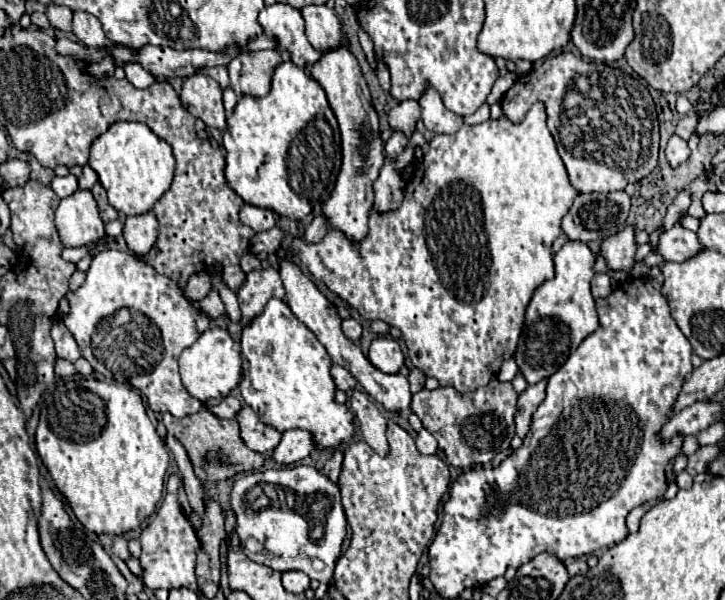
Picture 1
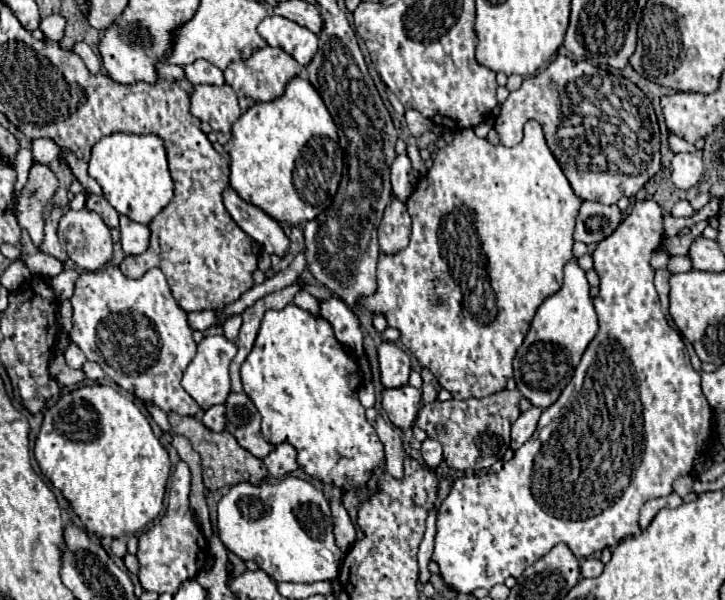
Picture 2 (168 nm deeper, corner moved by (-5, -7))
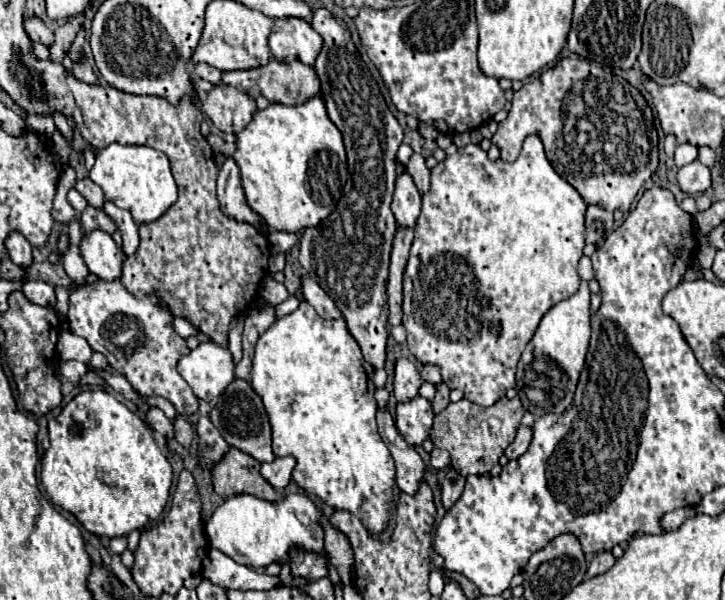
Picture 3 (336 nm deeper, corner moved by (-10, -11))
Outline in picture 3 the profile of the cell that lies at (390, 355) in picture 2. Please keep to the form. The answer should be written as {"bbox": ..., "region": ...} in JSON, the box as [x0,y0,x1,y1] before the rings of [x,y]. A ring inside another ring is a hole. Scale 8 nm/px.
{"bbox":[393,358,423,402],"region":[[[399,358],[397,360],[397,366],[395,366],[395,382],[393,382],[395,398],[399,402],[413,400],[419,394],[421,384],[423,384],[423,378],[417,372],[417,368],[409,360]]]}

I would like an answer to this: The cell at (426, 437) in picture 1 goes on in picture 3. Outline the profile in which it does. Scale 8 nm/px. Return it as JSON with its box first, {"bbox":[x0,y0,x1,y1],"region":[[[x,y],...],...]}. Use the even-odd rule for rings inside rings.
{"bbox":[431,448,449,470],"region":[[[435,448],[435,450],[431,452],[431,466],[437,468],[437,470],[447,468],[447,466],[449,466],[449,452]]]}

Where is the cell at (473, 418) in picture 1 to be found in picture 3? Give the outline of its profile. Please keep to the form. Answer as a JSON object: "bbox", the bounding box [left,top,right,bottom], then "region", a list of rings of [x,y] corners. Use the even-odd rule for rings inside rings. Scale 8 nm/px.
{"bbox":[429,398,525,476],"region":[[[463,398],[459,402],[451,402],[441,414],[435,416],[429,436],[437,448],[443,448],[451,454],[451,466],[461,476],[485,474],[497,464],[499,456],[513,442],[515,432],[521,424],[523,412],[525,410],[517,398],[513,398],[513,400],[501,398],[497,404],[493,404],[489,408],[477,406]]]}

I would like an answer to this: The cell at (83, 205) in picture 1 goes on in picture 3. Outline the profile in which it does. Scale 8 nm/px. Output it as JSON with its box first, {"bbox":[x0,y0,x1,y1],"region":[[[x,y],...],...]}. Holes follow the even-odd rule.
{"bbox":[81,230,123,280],"region":[[[95,230],[87,236],[83,236],[81,256],[85,258],[85,264],[87,264],[89,272],[99,276],[101,280],[121,278],[123,252],[107,232]]]}

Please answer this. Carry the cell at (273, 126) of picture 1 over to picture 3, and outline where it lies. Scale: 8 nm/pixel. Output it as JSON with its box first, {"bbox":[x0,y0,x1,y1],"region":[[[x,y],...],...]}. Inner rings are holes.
{"bbox":[233,96,347,232],"region":[[[319,96],[307,100],[301,106],[271,104],[269,108],[259,110],[253,116],[253,122],[237,134],[233,158],[241,168],[241,182],[251,210],[257,212],[269,228],[283,232],[301,232],[309,226],[317,226],[323,218],[327,218],[335,210],[347,180],[343,138],[335,124],[331,124],[327,110],[323,108],[323,98]]]}

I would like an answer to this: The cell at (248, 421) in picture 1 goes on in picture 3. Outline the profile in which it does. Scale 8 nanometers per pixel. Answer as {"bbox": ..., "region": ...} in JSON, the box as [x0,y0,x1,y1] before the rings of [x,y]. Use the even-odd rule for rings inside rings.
{"bbox":[209,378,275,462],"region":[[[235,378],[223,392],[223,396],[217,398],[217,402],[211,408],[209,414],[213,426],[221,432],[225,442],[233,448],[239,448],[241,452],[253,456],[259,462],[271,462],[275,460],[275,454],[271,450],[271,426],[267,412],[263,408],[263,402],[259,394],[251,388],[249,382]]]}

